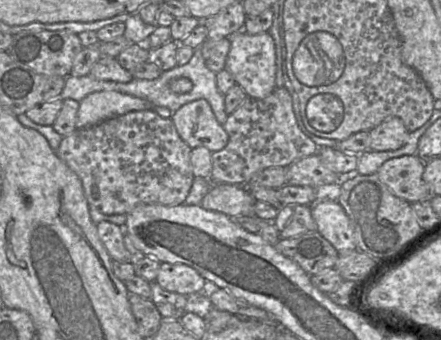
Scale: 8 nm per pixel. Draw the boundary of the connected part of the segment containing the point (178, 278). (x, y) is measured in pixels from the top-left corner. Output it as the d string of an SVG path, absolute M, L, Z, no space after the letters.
M160 263L155 283L166 291L188 296L204 291L207 282L191 267L183 264Z

